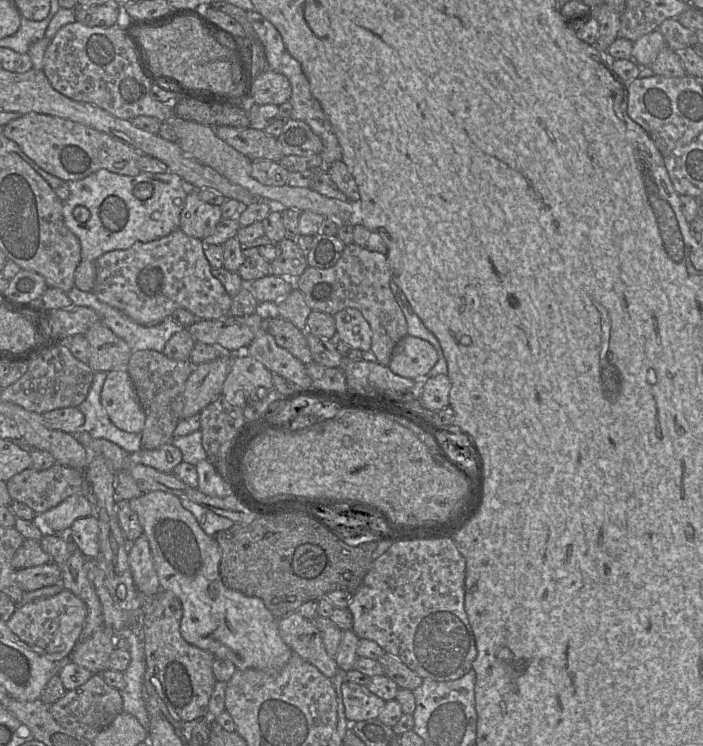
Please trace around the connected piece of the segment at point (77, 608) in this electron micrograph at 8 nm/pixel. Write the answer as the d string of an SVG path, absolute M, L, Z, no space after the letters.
M62 589L54 596L16 606L6 624L30 649L40 655L43 651L47 659L61 666L69 659L70 653L78 643L86 616L85 603L70 591Z

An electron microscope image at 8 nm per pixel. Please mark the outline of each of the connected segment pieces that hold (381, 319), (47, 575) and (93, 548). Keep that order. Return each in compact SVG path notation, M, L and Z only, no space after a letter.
M351 243L345 246L334 266L326 269L307 267L302 275L292 282L294 282L294 287L301 292L305 302L312 311L334 316L346 308L359 310L370 326L370 351L375 355L379 364L388 366L396 345L408 334L406 318L390 289L390 269L385 254L369 251L355 243Z
M53 561L15 572L15 582L25 592L32 592L46 586L60 584L61 578L61 565Z
M95 514L75 520L66 536L87 559L98 559L100 528Z

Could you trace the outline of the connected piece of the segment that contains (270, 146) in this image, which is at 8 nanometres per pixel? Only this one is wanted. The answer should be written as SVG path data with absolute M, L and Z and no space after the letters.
M229 126L213 127L216 135L228 145L245 155L251 161L271 160L279 162L284 156L278 140L263 130L235 128Z

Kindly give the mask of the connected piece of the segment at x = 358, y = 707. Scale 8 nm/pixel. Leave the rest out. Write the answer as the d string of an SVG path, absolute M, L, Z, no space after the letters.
M345 680L341 687L344 712L349 723L375 719L386 701L373 694L367 686Z

